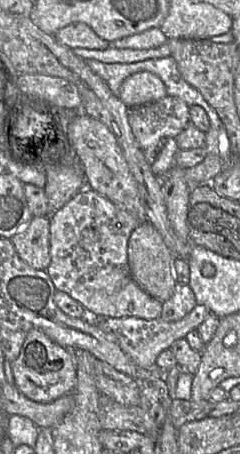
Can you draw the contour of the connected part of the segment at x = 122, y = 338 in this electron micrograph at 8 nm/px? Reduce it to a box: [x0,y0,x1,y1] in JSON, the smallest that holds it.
[95,304,209,368]

